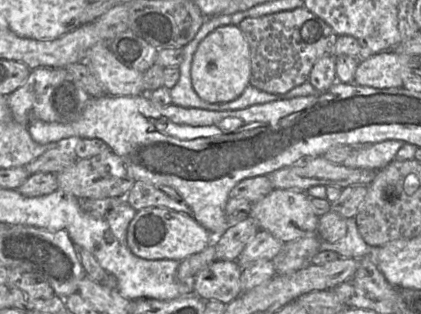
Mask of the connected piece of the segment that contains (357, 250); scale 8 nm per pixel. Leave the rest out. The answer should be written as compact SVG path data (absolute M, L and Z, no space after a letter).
M355 217L346 218L346 234L335 242L321 240L319 251L331 250L340 256L340 258L360 259L370 256L373 247L368 245L357 229Z

